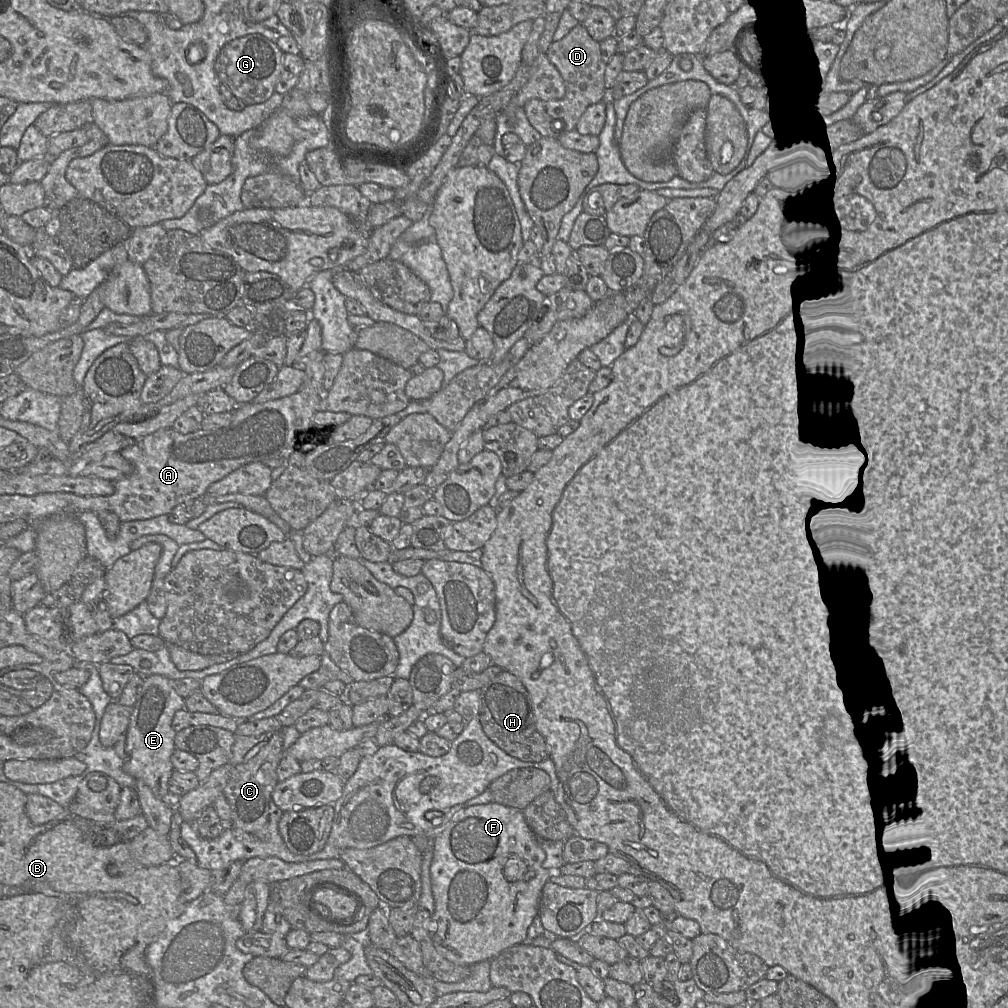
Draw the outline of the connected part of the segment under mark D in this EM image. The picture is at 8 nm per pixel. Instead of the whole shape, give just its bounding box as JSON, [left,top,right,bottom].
[523,23,606,138]

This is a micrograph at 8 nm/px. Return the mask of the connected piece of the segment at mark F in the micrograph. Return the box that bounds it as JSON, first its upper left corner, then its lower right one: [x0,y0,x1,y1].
[430,802,551,965]

